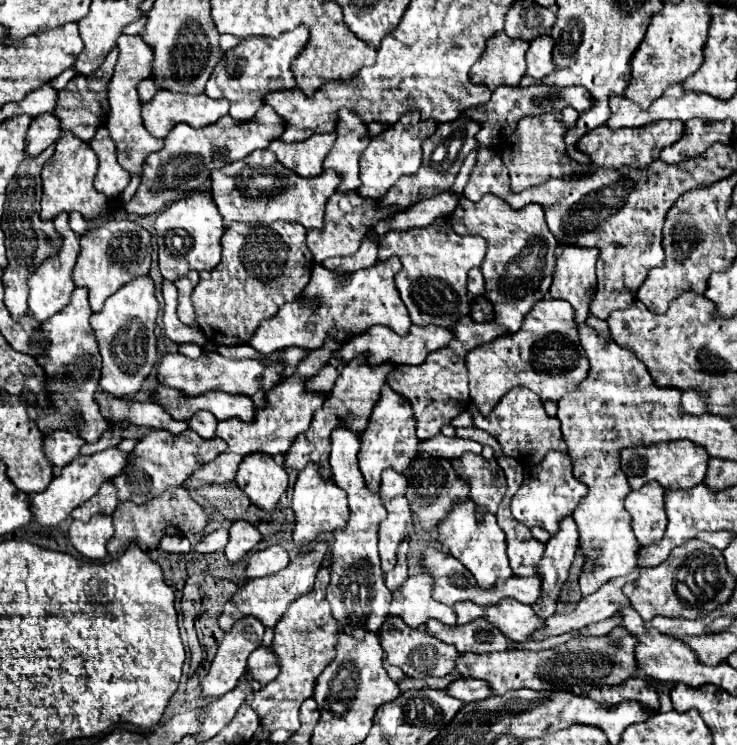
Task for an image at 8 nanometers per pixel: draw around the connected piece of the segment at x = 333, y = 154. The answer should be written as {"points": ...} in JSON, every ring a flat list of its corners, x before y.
{"points":[[348,110,340,112,338,120,338,140,328,152,324,160,324,168,332,168,340,174,342,182,338,186,340,192,358,190,360,188,360,176,358,176,358,158,368,146,366,136,366,124,354,116,348,114]]}

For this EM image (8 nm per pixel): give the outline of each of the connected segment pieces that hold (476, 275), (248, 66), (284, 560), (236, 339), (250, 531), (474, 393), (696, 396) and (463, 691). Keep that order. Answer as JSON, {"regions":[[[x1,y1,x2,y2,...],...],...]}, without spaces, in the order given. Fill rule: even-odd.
{"regions":[[[480,268,470,270,470,274,468,274,468,292,470,292,472,296,484,294,484,276,482,276]],[[302,24,292,32,280,34,278,38,250,36,248,40,242,40,238,46,224,52,220,64,216,64,216,72,212,72,206,84,206,94,210,98,226,98,230,102,230,116,234,120,252,118,258,108,262,108,264,96,268,92,296,88,296,76,292,76,292,60,300,56,308,44,308,38,308,26]],[[268,546,264,550,258,550,250,556,246,566,246,578,258,578,276,574,278,570,288,566,288,552,282,546]],[[286,220,272,222,270,226,232,224,222,236,222,260,210,272,200,272,200,282,192,292,192,304,196,310,196,322,204,336,218,344,246,344,258,328,260,320,272,318,282,304,294,302,312,274,312,252,306,246,306,228]],[[244,520,232,522,232,526,230,526,230,542,224,548,228,562,234,564,234,562,242,560,260,540,262,540,262,536,254,528,254,524,248,524]],[[554,298,536,302,516,334,506,334,474,348,466,356,466,366,470,376,470,398,482,416,488,416,498,400,516,386,534,390,542,402,558,402,564,394,576,390,588,376,588,358,580,346,574,308]],[[684,390,682,392,682,410,688,414,706,414,706,400,708,396,704,396,704,392,700,390]],[[462,678,450,684,448,694,464,700,464,702,476,702,476,700,484,700,488,698,488,684,484,684,484,680,472,680,472,678]]]}

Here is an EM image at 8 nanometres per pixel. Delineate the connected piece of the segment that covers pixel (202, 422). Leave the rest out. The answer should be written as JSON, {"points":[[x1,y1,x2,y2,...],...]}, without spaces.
{"points":[[196,412,192,418,186,420,192,430,196,430,202,438,212,438,216,434,218,420,212,416,212,412]]}

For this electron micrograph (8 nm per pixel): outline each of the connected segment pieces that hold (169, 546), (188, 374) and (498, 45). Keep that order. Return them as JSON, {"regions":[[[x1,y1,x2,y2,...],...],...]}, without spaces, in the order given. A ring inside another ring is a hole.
{"regions":[[[166,535,159,543,159,547,171,554,184,554,191,550,191,544,185,536]],[[204,352,198,360,186,358,182,354,164,354,156,372,158,372,158,380,162,384,166,384,170,388,178,388,188,396,198,396,208,390,222,390,228,394,244,394,256,404,256,410,260,410,260,408,264,408,264,404,268,404,266,390,272,388,280,380,280,376,284,372,284,364,264,364,262,360,254,360,254,358,230,360,218,352]],[[496,32,470,70,472,82,486,84,490,90,502,84,516,86,526,74,526,50,528,44,524,44,524,40,512,40,506,32]]]}

